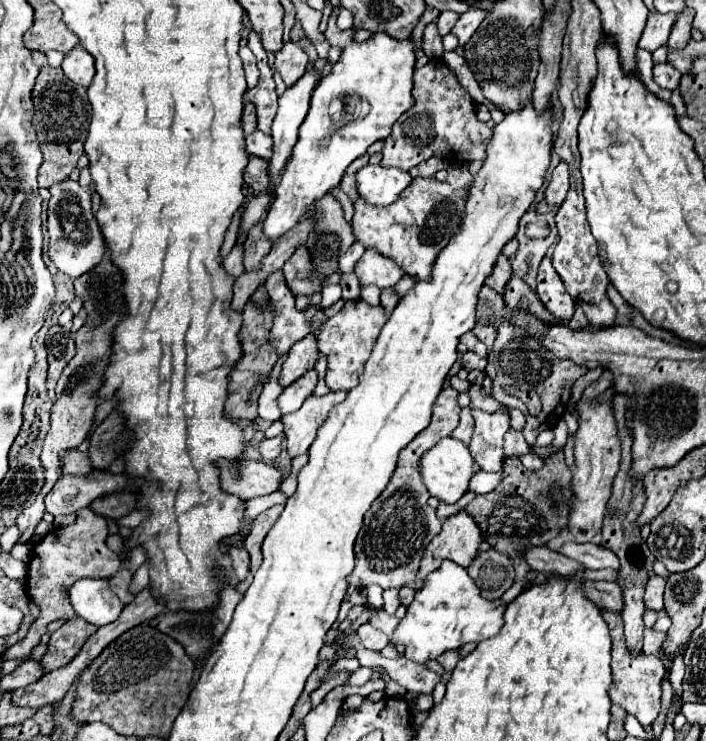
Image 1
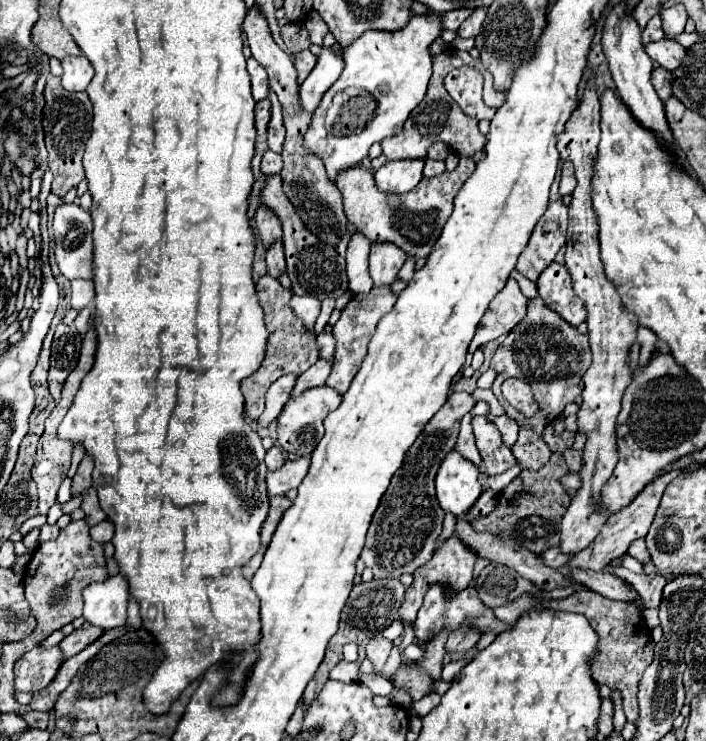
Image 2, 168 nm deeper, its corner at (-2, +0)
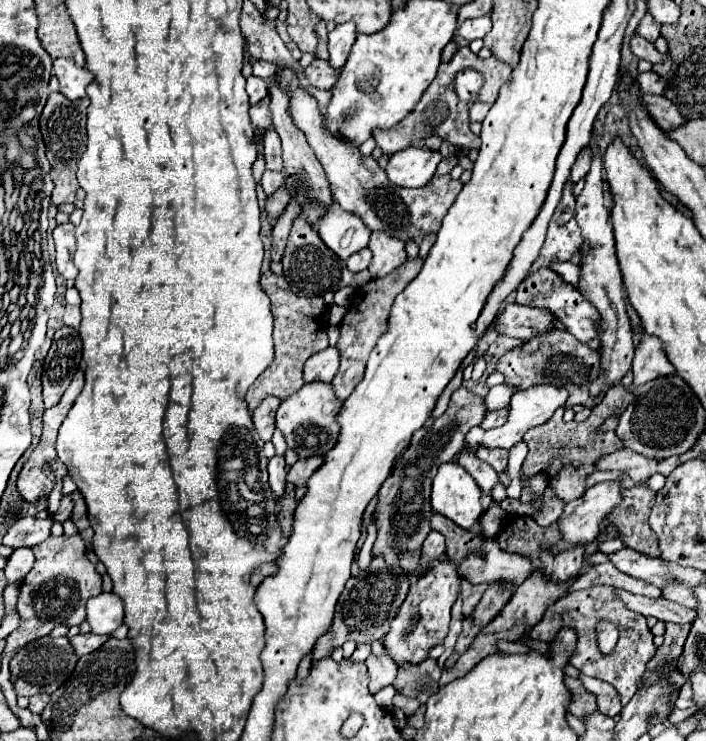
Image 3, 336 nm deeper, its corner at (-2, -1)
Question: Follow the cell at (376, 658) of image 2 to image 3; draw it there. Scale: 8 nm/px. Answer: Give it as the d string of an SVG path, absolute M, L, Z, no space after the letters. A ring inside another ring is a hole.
M369 655L365 661L367 669L369 669L369 691L375 695L377 691L381 691L387 685L393 685L395 677L397 677L397 665L393 663L393 659L389 659L387 655Z

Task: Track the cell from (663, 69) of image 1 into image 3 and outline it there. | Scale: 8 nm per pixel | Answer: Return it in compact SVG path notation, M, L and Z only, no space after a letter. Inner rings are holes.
M647 71L647 73L639 73L637 77L637 83L639 83L639 89L641 93L651 93L651 95L663 95L663 89L665 89L665 83L661 81L661 77L653 71Z

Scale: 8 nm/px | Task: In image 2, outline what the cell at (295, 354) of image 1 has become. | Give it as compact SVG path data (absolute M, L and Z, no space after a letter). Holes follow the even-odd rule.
M285 374L277 382L271 384L271 388L267 390L267 408L261 414L261 418L257 420L261 426L269 426L281 414L285 402L289 400L289 392L293 390L295 382L297 382L297 374Z

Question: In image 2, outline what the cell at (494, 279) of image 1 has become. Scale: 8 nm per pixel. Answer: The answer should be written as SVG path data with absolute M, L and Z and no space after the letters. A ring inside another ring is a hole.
M509 278L503 290L489 302L489 308L483 314L481 324L477 326L471 344L479 348L491 340L501 338L503 334L509 334L509 330L513 330L513 326L517 326L517 322L521 322L521 318L525 316L525 306L527 298L523 296L519 284Z

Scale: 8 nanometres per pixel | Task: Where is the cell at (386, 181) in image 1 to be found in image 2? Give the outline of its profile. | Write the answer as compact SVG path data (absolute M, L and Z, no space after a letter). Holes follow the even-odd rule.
M397 160L385 162L375 172L375 184L379 190L389 194L403 194L413 190L423 178L423 162L425 160Z

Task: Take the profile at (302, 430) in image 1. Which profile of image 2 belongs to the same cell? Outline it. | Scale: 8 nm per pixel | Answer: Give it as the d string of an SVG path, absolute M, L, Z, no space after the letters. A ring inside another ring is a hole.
M321 386L321 388L313 388L303 392L297 398L291 398L285 406L283 412L279 414L277 422L277 434L279 434L279 444L283 450L295 454L295 456L311 456L311 452L315 450L317 442L323 438L323 420L329 412L333 412L337 406L341 404L341 394L329 386Z

